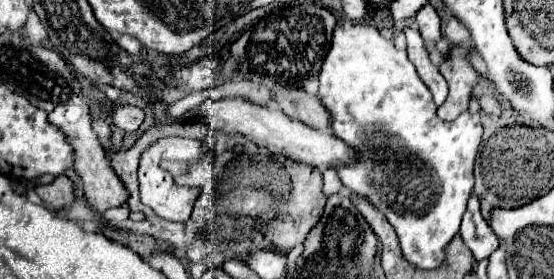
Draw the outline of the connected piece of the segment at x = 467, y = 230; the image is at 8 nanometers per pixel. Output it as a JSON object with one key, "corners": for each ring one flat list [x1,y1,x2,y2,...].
{"corners":[[471,195,467,203,467,211,463,215,461,239,469,247,477,263,487,259,499,247,499,239,489,227,489,223,483,219,481,209,479,209,479,199,475,195]]}

